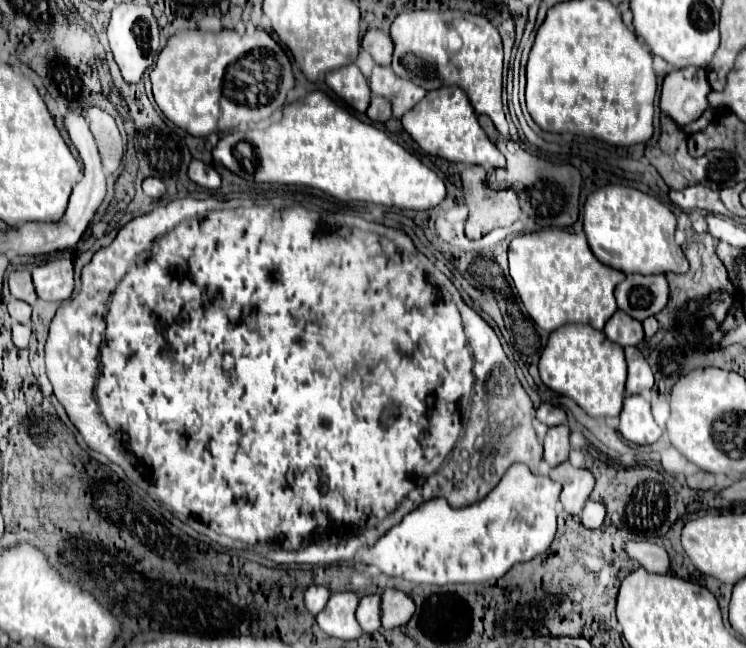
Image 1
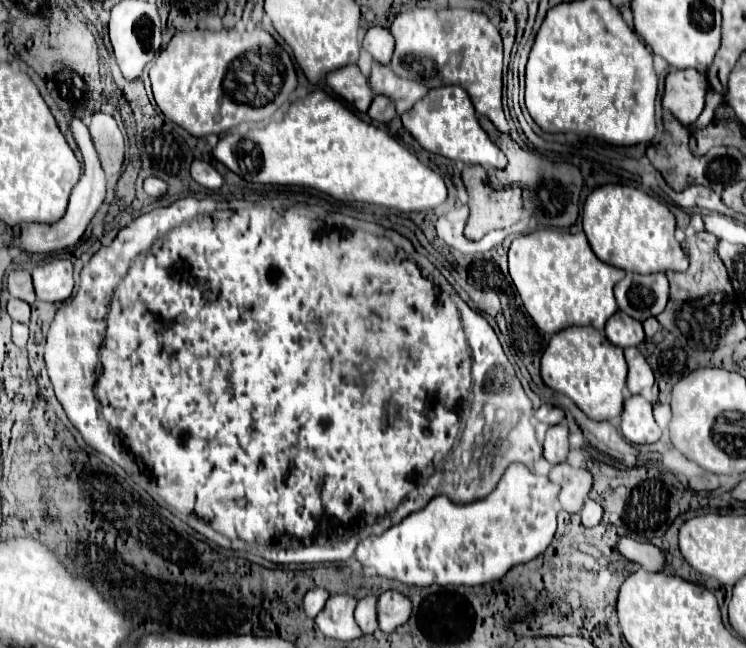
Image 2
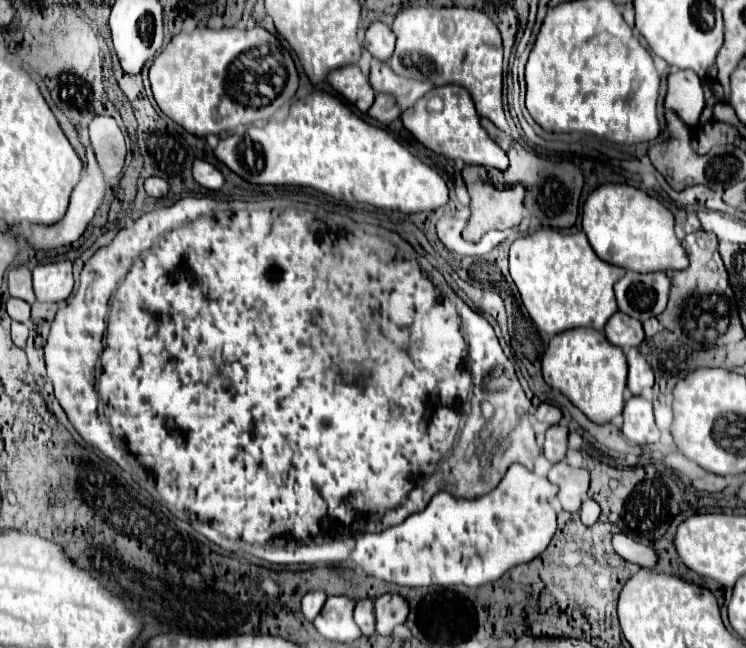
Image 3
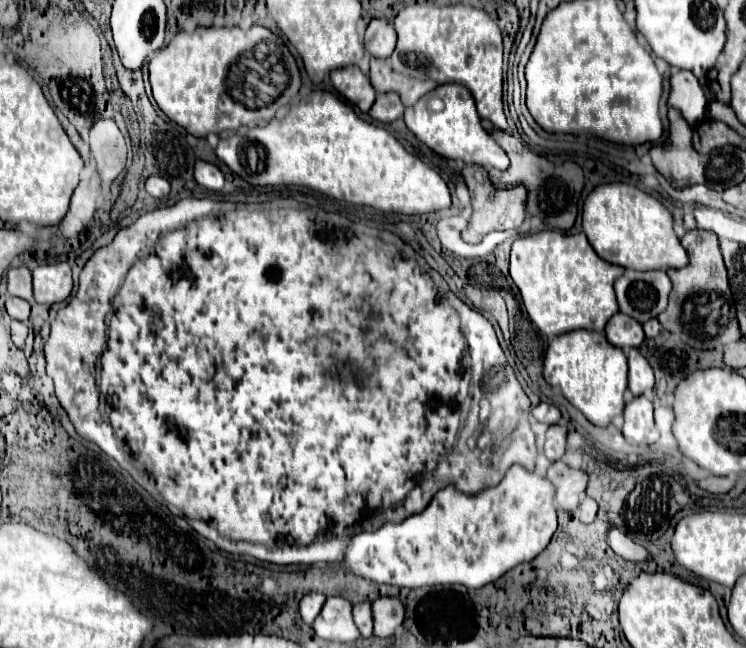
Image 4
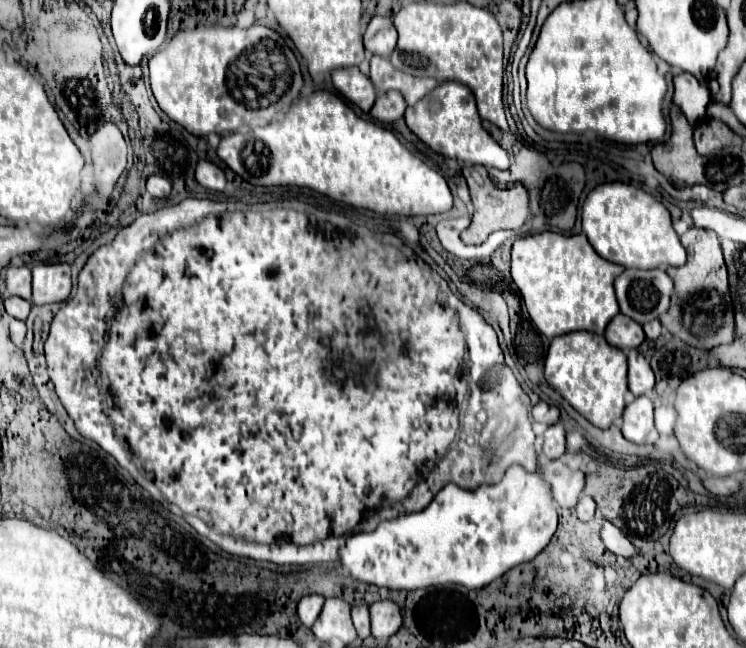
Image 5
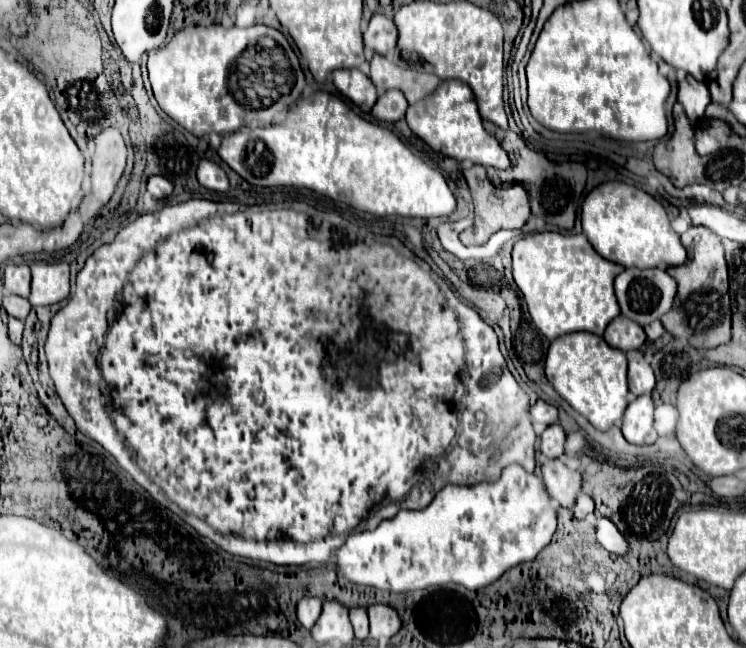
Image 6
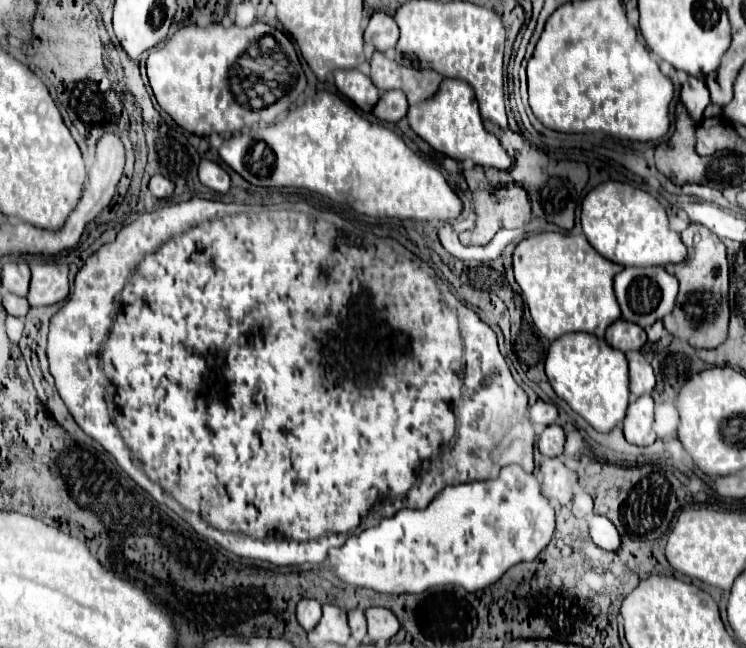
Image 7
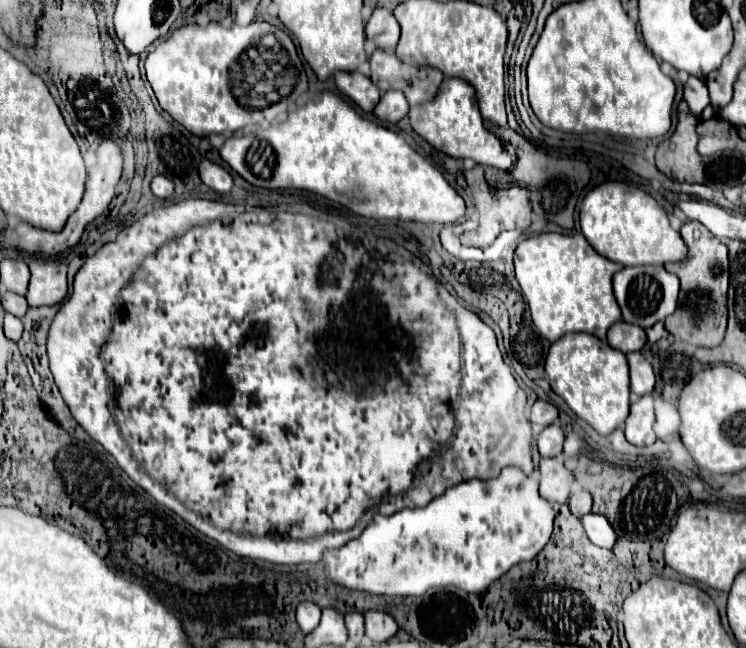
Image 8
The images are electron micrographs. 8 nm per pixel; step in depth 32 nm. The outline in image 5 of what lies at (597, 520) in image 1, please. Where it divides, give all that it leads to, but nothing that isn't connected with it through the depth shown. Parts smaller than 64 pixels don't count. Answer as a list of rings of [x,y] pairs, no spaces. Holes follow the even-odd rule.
[[[582,496],[578,506],[576,506],[576,512],[578,512],[578,518],[588,522],[594,518],[594,512],[596,512],[596,502],[590,498],[590,496]]]

